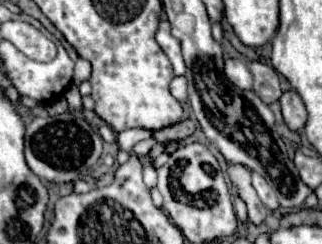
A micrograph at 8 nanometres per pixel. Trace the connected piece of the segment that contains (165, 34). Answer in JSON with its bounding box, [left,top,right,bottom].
[155,19,185,75]

